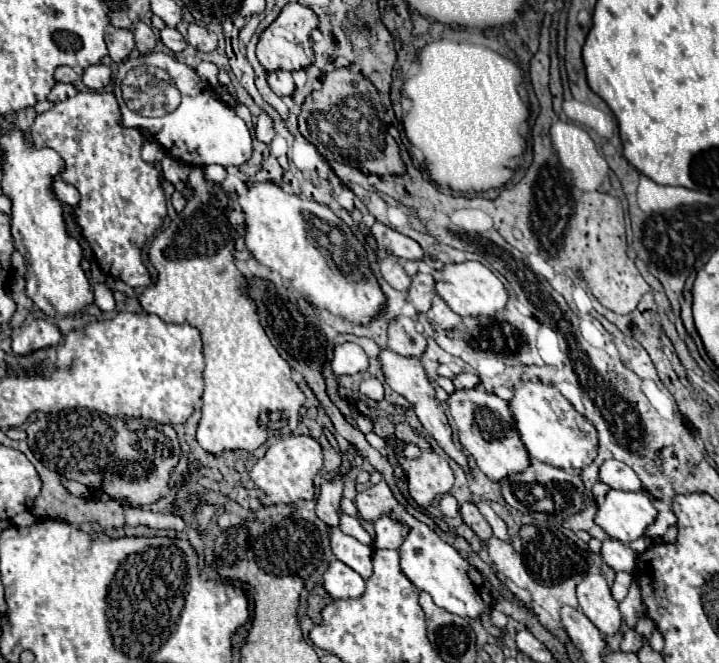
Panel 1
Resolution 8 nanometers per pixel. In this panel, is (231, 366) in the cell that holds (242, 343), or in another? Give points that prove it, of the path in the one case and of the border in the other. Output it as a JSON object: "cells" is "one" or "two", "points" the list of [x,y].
{"cells":"one","points":[[238,355]]}

